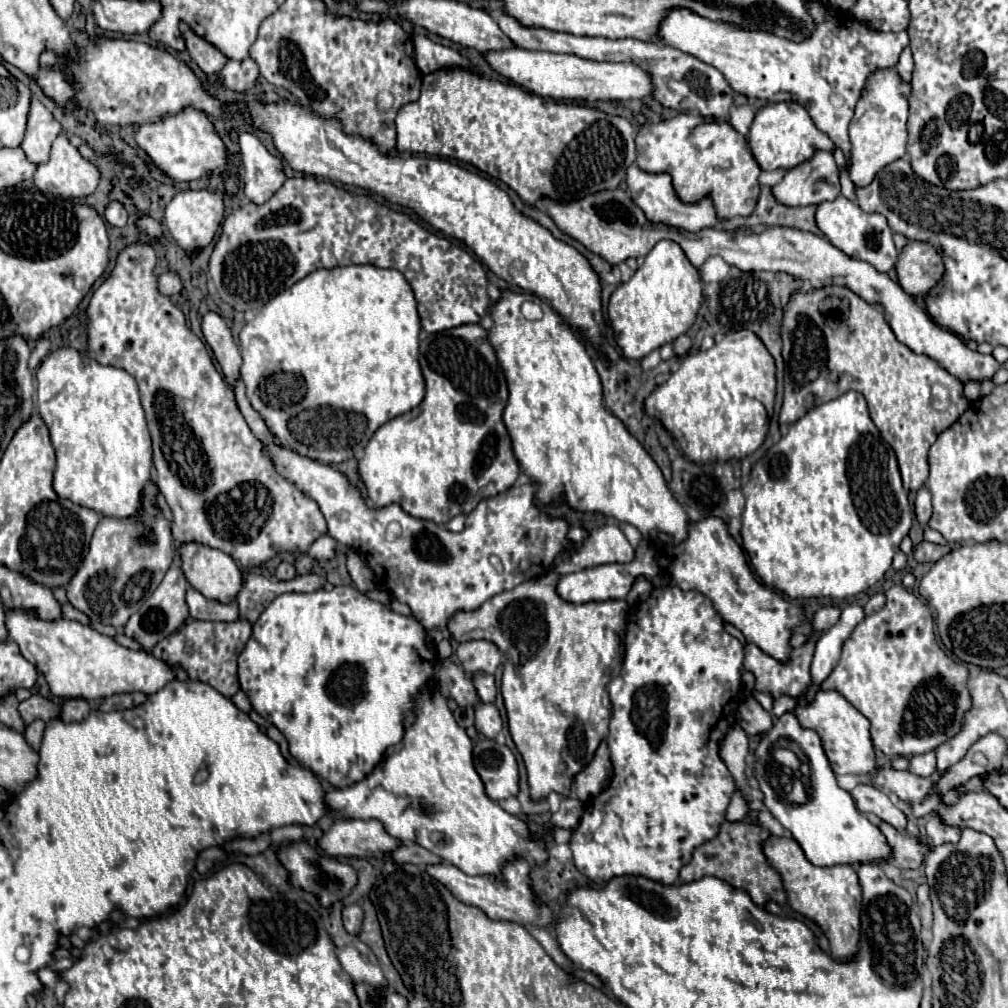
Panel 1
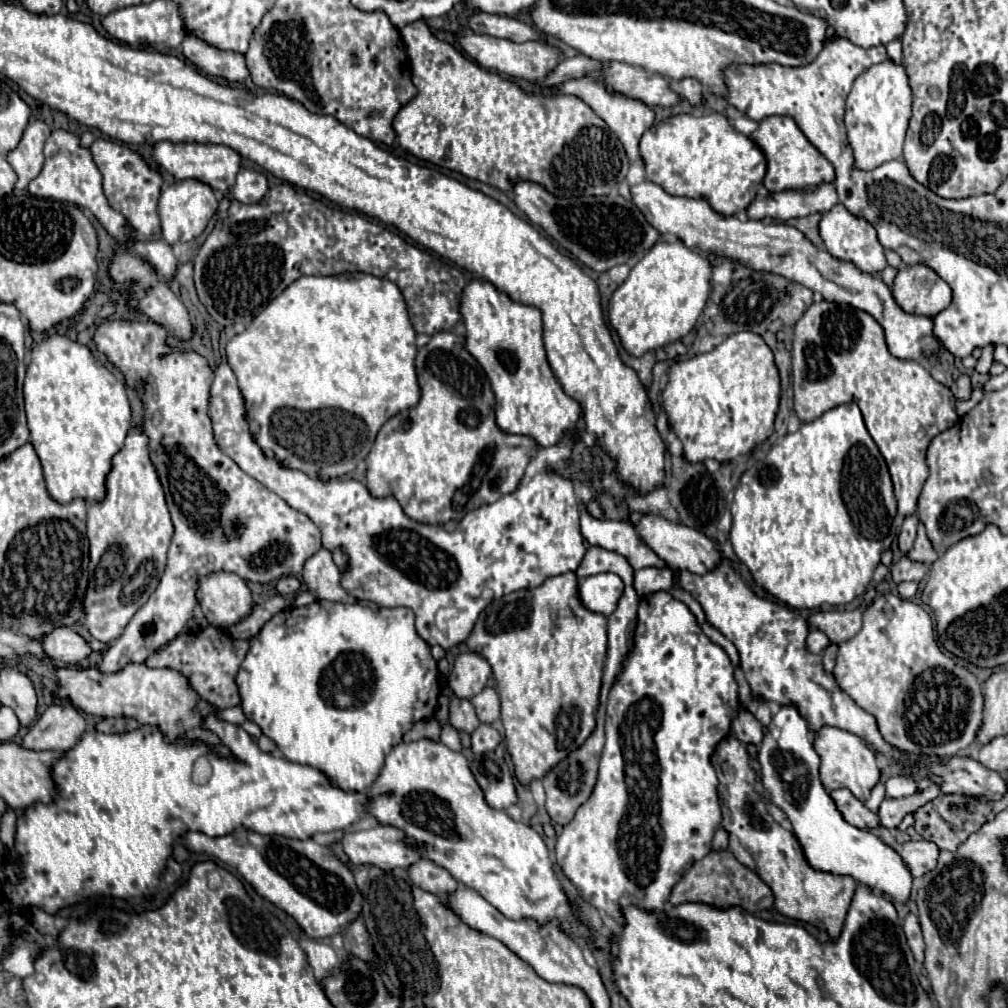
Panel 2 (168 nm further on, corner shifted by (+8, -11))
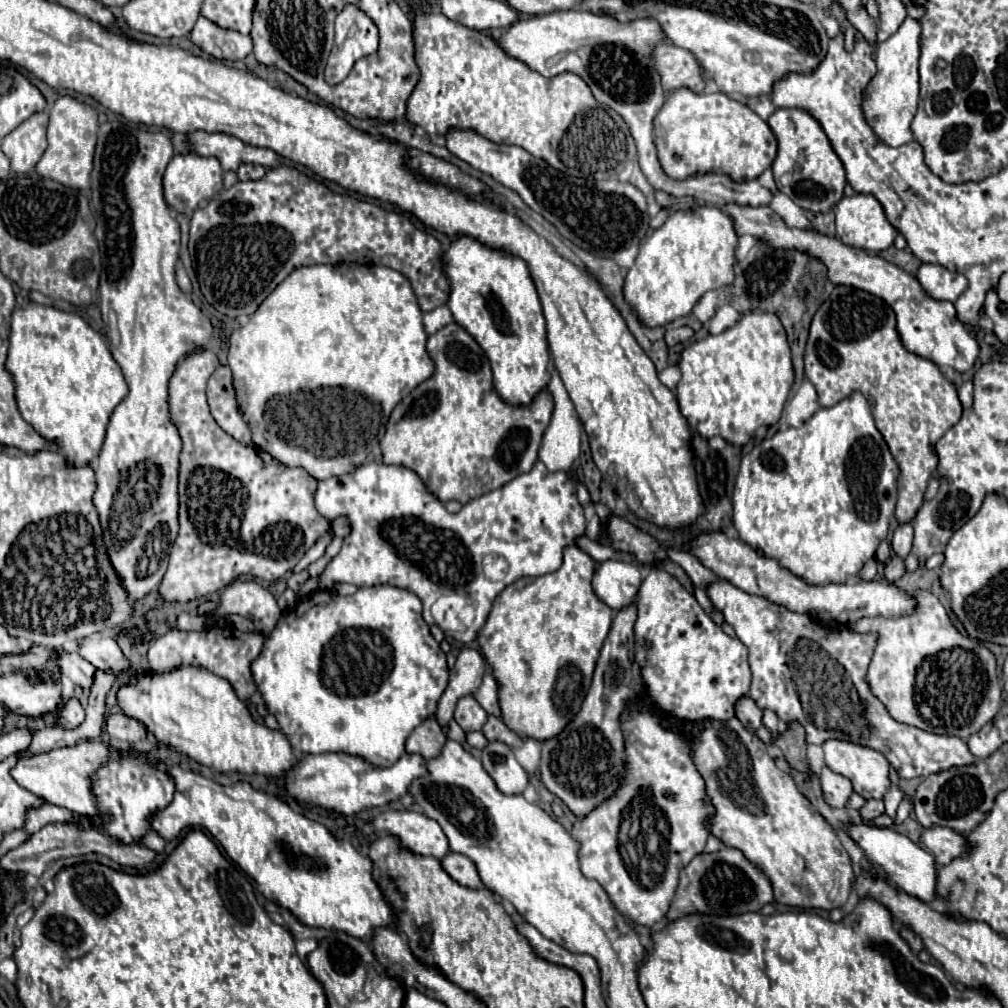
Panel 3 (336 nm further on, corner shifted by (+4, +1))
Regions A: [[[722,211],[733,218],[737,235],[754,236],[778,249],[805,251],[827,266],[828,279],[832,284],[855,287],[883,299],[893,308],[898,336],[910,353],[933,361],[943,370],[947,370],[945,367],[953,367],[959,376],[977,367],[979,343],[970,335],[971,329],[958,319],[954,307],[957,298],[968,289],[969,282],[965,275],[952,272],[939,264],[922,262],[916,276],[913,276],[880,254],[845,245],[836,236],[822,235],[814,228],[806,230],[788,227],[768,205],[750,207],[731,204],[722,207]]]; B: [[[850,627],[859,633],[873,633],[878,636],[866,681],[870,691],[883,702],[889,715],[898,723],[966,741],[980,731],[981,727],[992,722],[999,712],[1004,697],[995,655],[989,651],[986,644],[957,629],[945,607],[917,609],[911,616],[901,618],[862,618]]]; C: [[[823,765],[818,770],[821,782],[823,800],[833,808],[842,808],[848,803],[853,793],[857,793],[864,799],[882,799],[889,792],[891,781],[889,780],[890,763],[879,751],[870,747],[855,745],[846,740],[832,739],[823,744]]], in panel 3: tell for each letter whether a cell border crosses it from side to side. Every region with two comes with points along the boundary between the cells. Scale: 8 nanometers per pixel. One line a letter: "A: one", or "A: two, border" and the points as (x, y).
A: two, border (916, 276), (922, 288), (930, 296), (948, 300), (953, 304)
B: one
C: two, border (823, 765), (828, 766), (834, 772), (842, 774), (849, 781), (854, 792)

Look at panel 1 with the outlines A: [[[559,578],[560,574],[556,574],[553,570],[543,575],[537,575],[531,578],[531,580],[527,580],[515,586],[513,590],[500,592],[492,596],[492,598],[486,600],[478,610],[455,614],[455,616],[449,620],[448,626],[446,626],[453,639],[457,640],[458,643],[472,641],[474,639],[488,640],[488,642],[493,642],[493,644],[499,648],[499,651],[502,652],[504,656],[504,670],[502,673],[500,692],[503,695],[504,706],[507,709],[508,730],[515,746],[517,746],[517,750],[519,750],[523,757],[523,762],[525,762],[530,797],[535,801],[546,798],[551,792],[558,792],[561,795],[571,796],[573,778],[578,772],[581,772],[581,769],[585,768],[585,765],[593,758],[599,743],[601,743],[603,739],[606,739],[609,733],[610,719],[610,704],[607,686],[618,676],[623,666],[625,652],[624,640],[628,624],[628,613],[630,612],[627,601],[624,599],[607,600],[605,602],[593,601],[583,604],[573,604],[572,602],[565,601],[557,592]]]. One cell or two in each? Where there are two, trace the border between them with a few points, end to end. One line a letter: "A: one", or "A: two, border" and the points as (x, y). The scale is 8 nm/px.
A: one

